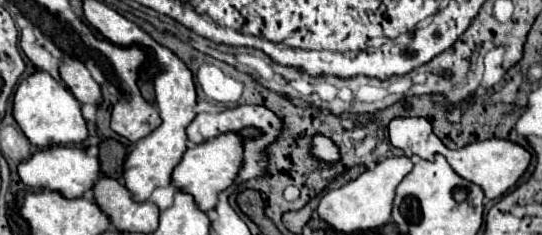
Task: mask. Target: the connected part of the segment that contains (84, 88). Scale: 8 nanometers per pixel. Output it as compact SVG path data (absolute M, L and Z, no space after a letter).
M66 59L60 67L60 77L80 103L90 103L90 105L102 103L102 91L98 83L92 79L90 71L84 67L84 63Z

